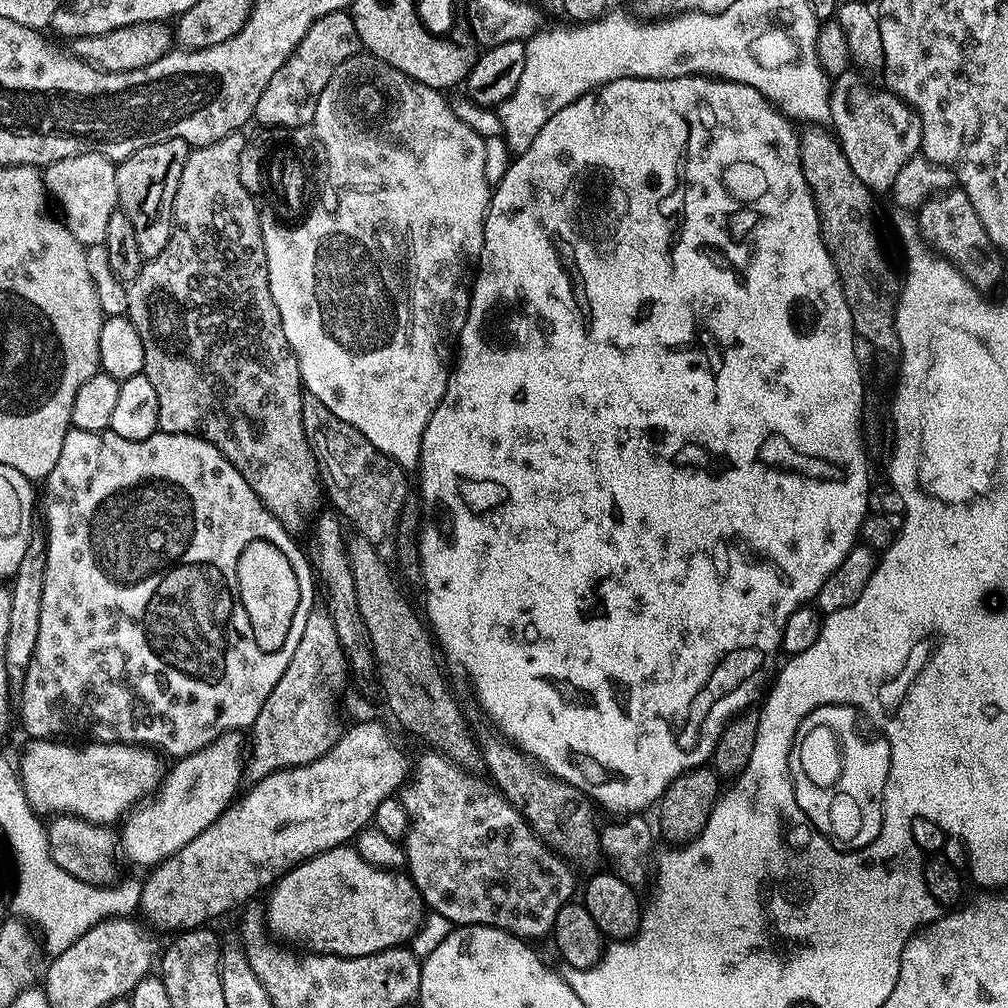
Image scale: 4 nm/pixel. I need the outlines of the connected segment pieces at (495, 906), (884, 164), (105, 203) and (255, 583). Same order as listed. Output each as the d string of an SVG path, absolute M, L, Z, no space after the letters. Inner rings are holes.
M435 750L425 751L425 756L416 764L416 773L411 773L410 779L401 787L398 798L406 806L406 814L412 821L408 827L408 835L402 841L406 872L413 886L420 891L420 899L431 911L442 914L453 926L467 926L470 924L491 924L494 928L501 928L504 932L511 932L525 942L536 942L539 936L547 937L554 926L554 918L558 918L558 910L573 899L572 891L576 888L576 876L573 865L561 853L552 851L541 836L525 822L524 816L512 803L500 793L499 788L493 786L487 779L479 780L472 776L471 771L465 770L452 760L447 760Z
M856 70L839 73L832 80L831 129L850 162L850 170L873 193L887 193L894 178L920 152L922 122L915 108L887 90L875 92Z
M74 154L74 158L62 158L43 169L44 184L48 195L60 207L59 215L64 225L85 246L103 244L110 214L118 211L118 182L116 164L102 154Z
M270 538L248 546L238 558L238 590L242 590L246 620L252 620L256 632L260 656L278 656L284 652L284 644L290 640L290 618L304 610L304 596L296 578L298 572L290 556Z

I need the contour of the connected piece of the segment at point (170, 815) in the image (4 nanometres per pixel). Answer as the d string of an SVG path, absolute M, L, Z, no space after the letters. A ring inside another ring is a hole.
M228 732L218 737L210 746L189 756L179 757L173 763L176 765L165 771L159 788L143 802L137 803L123 817L119 825L118 848L125 861L128 859L130 863L144 868L143 870L151 870L178 850L182 850L182 846L194 842L194 838L198 838L202 830L206 830L223 812L227 811L229 805L237 797L236 790L240 786L240 776L242 780L246 772L246 744L245 741L240 741L240 738L242 738L240 732Z

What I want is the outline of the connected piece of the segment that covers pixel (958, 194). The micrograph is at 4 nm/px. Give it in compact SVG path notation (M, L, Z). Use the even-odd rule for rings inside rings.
M953 186L946 192L931 196L918 210L918 228L924 238L924 243L938 256L951 260L952 265L967 278L978 291L991 293L991 288L1000 284L1004 276L1004 260L999 248L990 242L990 234L978 219L970 198L958 186Z

